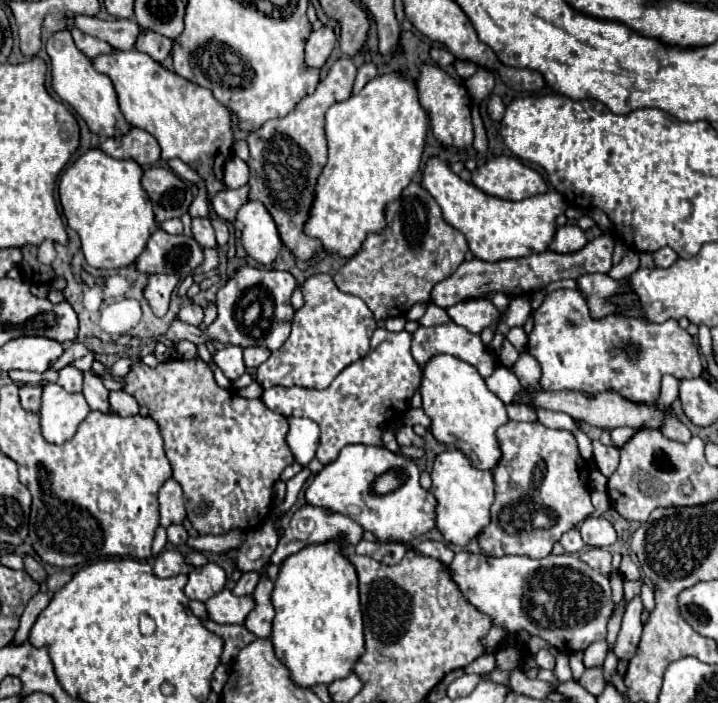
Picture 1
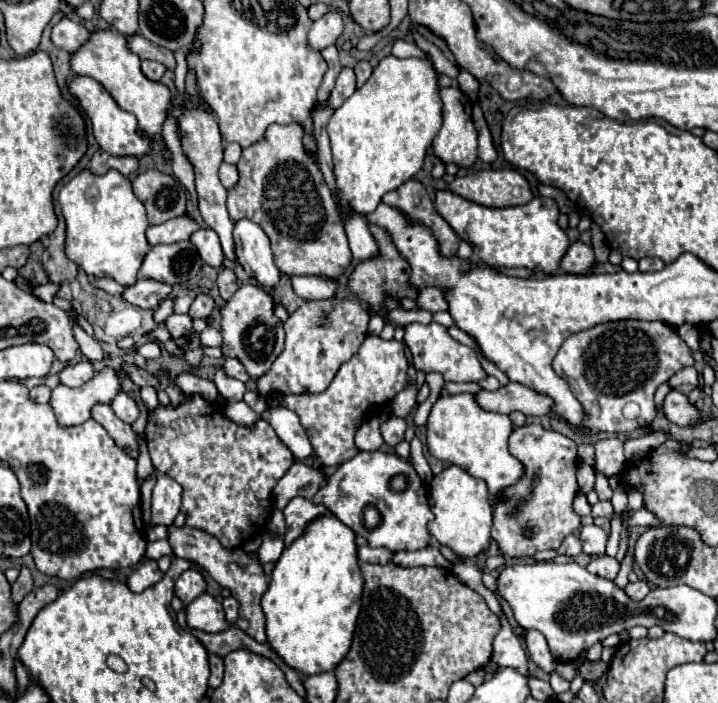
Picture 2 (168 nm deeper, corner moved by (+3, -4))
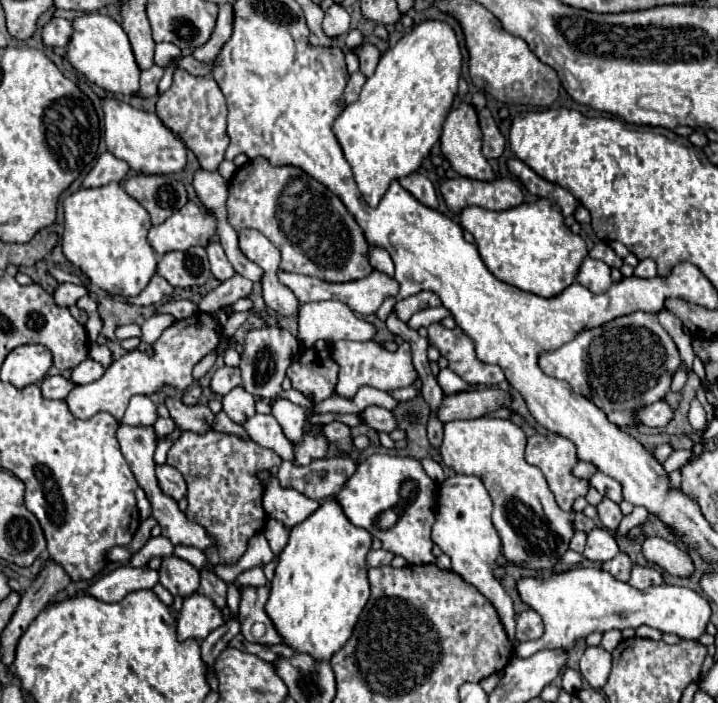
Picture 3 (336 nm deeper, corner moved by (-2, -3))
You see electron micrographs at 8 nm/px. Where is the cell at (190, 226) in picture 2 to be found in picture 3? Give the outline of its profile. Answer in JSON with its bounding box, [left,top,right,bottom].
[148,201,216,255]

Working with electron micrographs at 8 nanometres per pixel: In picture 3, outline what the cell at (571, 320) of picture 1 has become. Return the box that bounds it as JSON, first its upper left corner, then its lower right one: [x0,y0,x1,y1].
[540,311,680,427]

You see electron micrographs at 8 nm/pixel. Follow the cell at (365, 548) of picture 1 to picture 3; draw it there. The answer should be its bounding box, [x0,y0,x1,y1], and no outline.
[366,549,394,567]

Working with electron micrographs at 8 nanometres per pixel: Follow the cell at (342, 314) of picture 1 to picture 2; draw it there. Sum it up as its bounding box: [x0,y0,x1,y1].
[257,298,371,396]

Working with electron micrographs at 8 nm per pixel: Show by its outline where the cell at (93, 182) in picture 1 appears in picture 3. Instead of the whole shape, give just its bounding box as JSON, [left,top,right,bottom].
[62,183,156,295]

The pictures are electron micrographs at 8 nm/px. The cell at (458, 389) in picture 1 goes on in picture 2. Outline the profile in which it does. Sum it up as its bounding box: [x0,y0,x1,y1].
[427,394,525,504]

